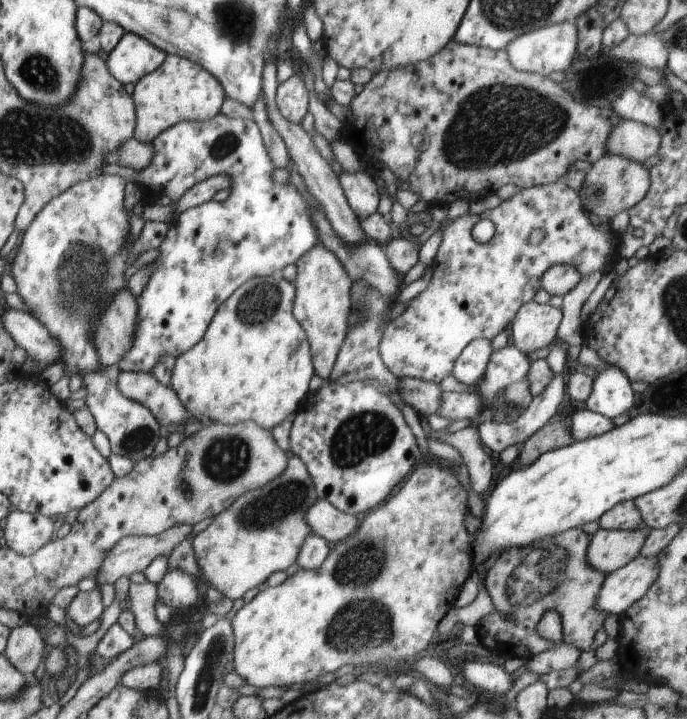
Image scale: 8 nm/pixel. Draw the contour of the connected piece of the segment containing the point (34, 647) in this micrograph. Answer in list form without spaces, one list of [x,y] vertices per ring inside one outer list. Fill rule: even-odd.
[[[26,621],[22,626],[13,628],[4,654],[22,674],[36,672],[44,656],[44,642],[37,627]]]

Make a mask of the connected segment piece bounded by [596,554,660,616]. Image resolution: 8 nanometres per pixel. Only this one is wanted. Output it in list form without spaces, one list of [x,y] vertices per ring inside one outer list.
[[[638,555],[632,562],[626,563],[626,566],[614,570],[613,573],[605,575],[602,590],[596,595],[596,608],[604,614],[622,615],[626,609],[630,608],[634,602],[639,601],[646,591],[658,578],[658,556],[646,558],[646,556]]]

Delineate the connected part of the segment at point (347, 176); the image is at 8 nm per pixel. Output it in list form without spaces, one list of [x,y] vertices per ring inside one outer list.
[[[365,167],[358,172],[346,172],[337,168],[338,178],[350,208],[359,220],[376,213],[380,204],[380,192],[375,177]]]

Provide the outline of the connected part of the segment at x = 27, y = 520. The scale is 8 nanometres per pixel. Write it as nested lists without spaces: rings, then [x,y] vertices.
[[[17,509],[4,520],[1,544],[22,556],[28,556],[50,541],[55,531],[53,518]]]

